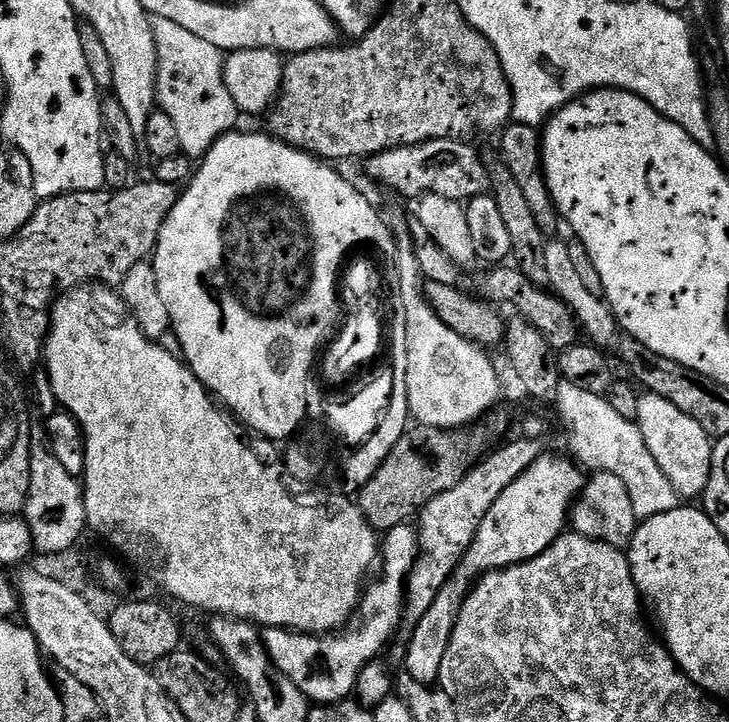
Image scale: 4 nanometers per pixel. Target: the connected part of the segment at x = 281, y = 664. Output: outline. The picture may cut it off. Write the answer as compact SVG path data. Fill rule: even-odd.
M411 523L399 524L383 533L380 577L376 581L373 579L363 589L358 609L360 624L349 623L343 630L331 634L292 632L288 628L263 629L264 646L272 665L286 678L290 678L290 682L294 682L294 686L298 686L298 690L302 690L302 694L306 694L313 705L338 704L349 699L356 691L358 674L381 655L380 651L391 638L392 631L401 627L404 619L404 590L418 553L420 538Z

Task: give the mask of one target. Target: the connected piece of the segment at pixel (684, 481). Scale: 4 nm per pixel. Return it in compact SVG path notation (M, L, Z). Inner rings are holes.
M652 393L641 395L635 421L647 449L666 474L666 478L669 478L675 492L684 500L699 499L710 482L713 437L708 436L706 430L702 430L702 426L698 425L694 418L683 414L678 406L673 406L666 399Z

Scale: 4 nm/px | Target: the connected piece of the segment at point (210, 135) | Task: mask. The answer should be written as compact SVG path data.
M155 17L152 20L152 37L156 43L156 102L159 111L165 112L170 122L174 122L174 127L178 129L181 153L191 158L202 158L219 136L225 136L237 127L236 119L241 119L242 116L234 98L230 98L230 90L226 90L225 53L217 46L210 46L205 39L190 34L185 28L165 18Z

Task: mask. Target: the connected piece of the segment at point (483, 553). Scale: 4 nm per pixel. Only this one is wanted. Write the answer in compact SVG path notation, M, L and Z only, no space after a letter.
M539 456L523 474L510 482L510 486L506 486L506 490L502 490L502 494L498 494L498 502L494 502L486 518L482 518L482 526L478 526L478 534L474 534L470 550L466 550L446 586L438 590L438 598L434 598L430 610L422 614L422 622L410 629L409 636L412 637L404 652L403 669L408 676L423 684L435 685L440 678L442 658L446 658L458 614L472 591L472 585L487 572L538 558L565 531L572 505L586 483L585 473L578 467L577 461L565 456Z

